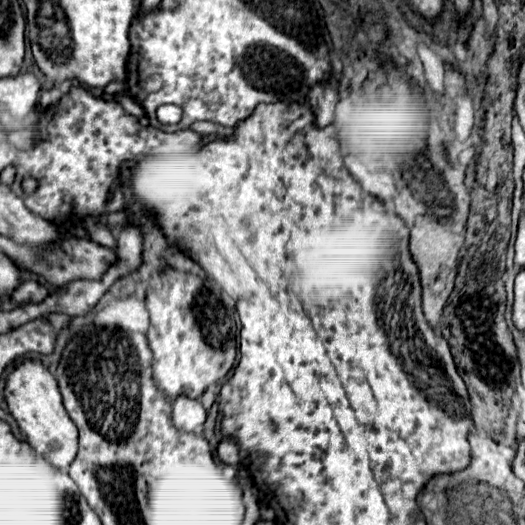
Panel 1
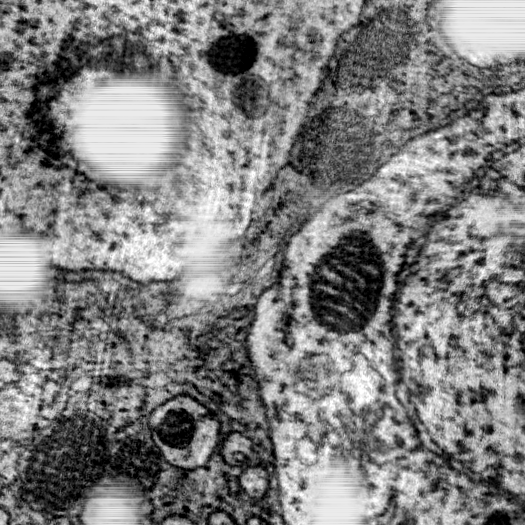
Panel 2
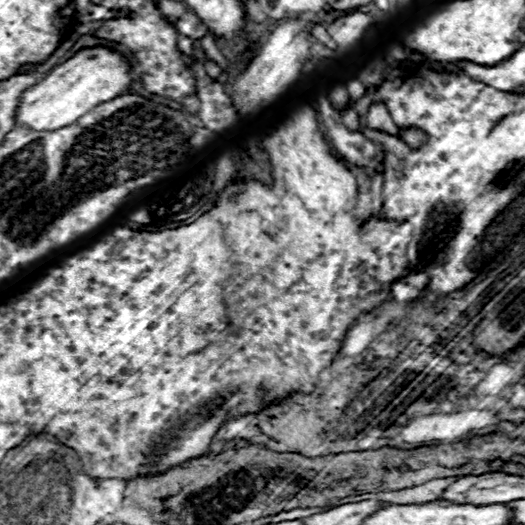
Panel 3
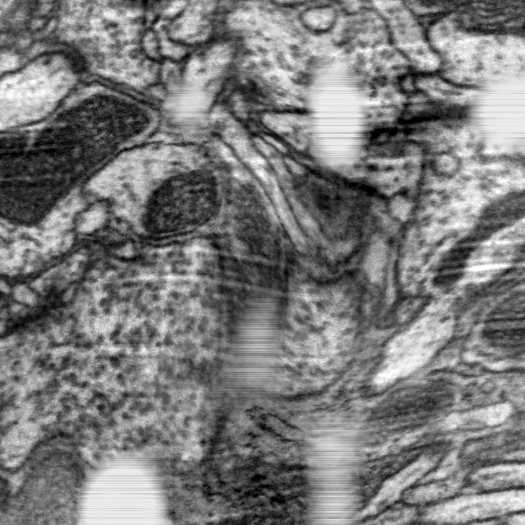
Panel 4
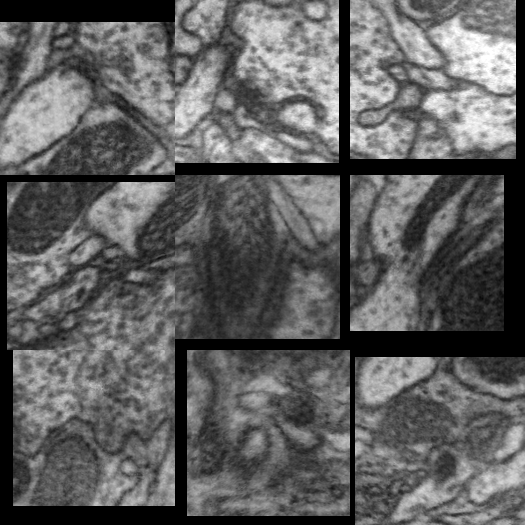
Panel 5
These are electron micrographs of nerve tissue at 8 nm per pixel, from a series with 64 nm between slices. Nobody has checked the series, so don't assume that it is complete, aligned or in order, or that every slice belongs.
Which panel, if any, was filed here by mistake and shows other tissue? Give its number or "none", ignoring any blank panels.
2

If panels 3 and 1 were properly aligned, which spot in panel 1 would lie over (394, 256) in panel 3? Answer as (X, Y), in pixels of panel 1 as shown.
(289, 123)

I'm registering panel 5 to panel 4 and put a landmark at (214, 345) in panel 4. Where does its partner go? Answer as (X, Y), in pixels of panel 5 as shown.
(201, 324)

